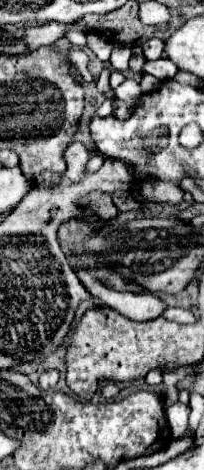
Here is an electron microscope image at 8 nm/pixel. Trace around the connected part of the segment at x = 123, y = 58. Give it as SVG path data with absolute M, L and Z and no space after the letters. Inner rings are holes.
M116 44L112 50L109 62L111 66L118 70L123 71L129 69L129 60L132 56L130 46L121 46Z

